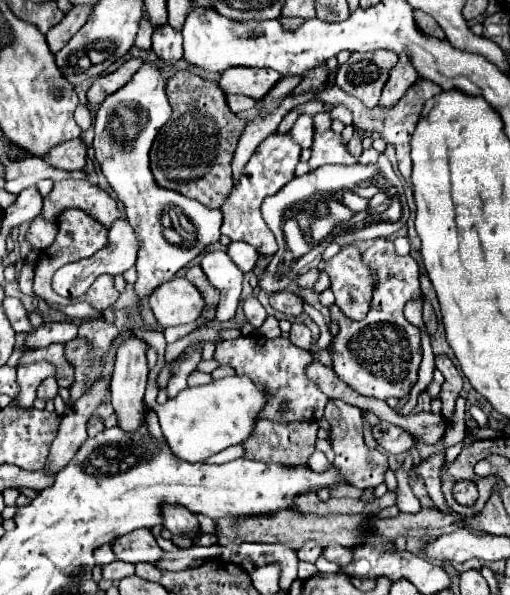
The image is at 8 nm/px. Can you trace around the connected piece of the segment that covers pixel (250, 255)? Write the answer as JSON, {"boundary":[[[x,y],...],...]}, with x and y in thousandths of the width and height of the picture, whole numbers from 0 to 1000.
{"boundary":[[[475,405],[451,408],[451,412],[447,412],[447,429],[451,429],[451,435],[455,435],[475,455],[498,452],[498,442],[502,442],[502,435],[506,435],[506,422],[502,422],[494,412],[475,408]]]}

